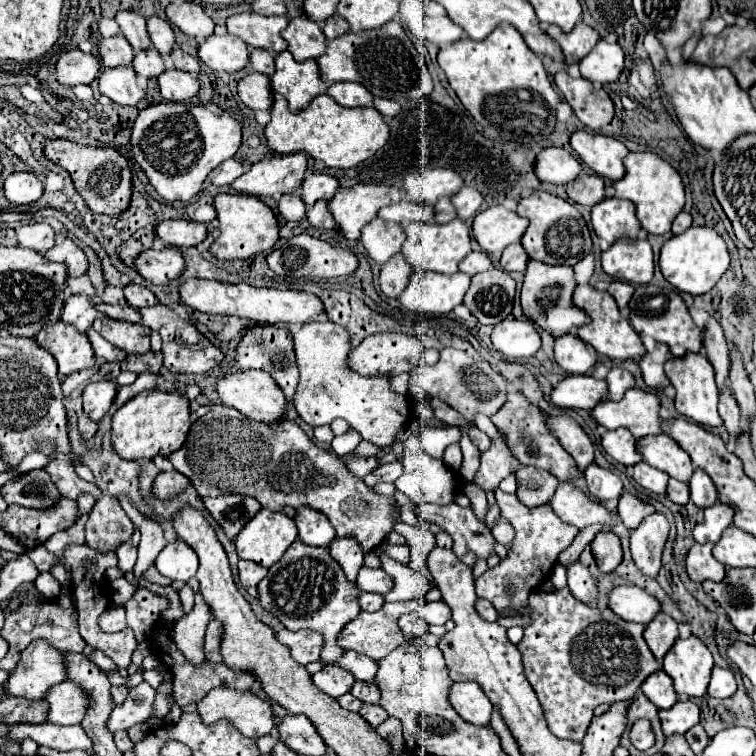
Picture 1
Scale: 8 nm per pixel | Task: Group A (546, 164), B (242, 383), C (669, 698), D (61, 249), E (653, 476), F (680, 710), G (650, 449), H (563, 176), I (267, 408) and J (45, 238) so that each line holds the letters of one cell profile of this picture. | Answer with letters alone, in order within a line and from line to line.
A H
B I
C
D
E
F
G
J

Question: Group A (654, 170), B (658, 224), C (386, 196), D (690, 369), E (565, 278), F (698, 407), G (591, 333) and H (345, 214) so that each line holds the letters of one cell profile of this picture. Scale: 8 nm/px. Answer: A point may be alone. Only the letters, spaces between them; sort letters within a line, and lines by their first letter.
A B
C H
D F
E
G

